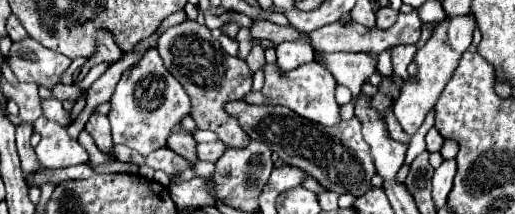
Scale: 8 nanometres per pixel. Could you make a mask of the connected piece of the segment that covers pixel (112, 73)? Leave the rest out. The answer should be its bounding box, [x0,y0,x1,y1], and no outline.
[67,51,145,137]

